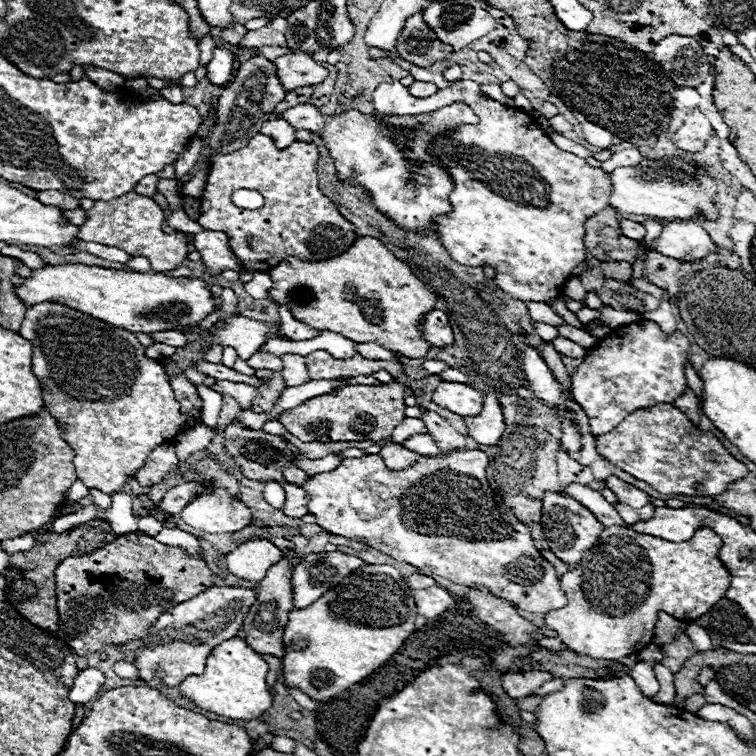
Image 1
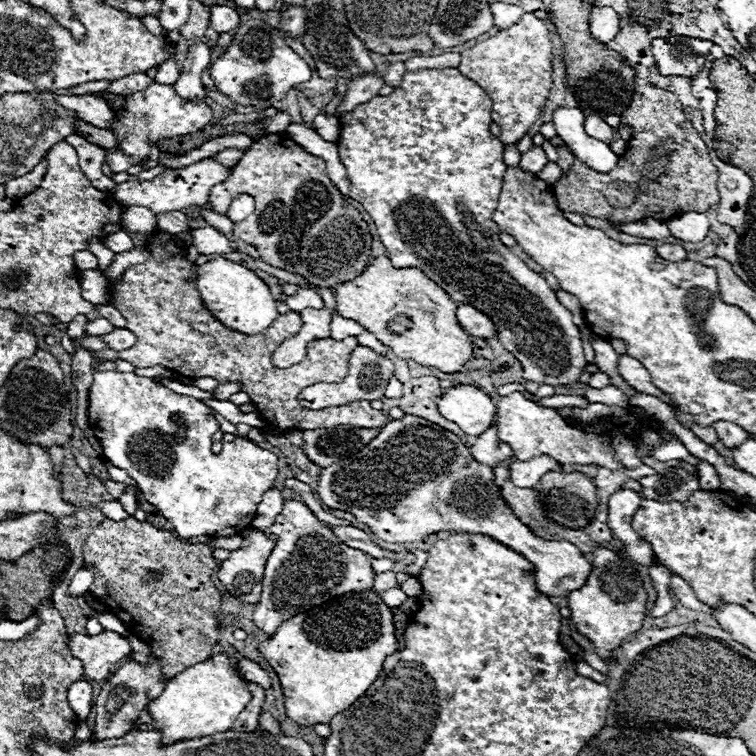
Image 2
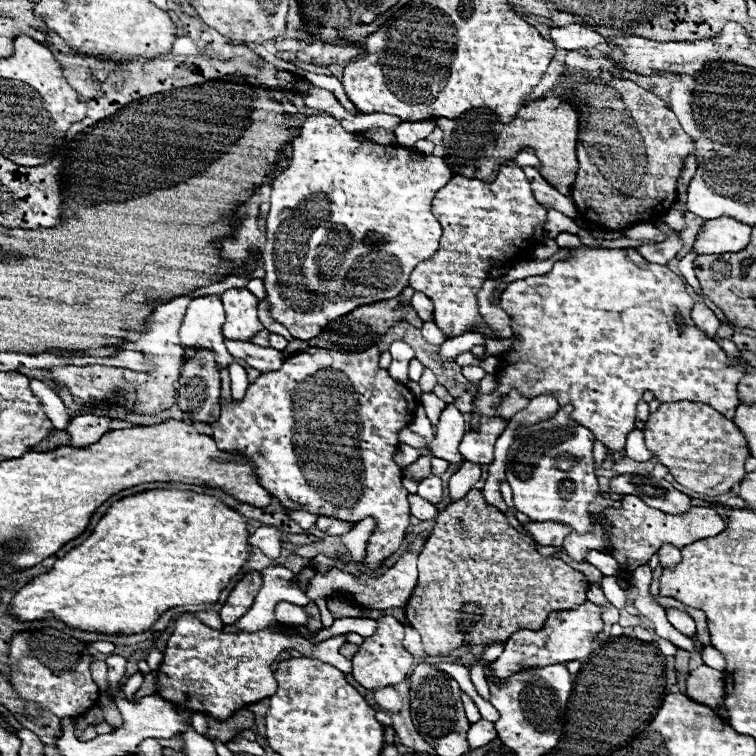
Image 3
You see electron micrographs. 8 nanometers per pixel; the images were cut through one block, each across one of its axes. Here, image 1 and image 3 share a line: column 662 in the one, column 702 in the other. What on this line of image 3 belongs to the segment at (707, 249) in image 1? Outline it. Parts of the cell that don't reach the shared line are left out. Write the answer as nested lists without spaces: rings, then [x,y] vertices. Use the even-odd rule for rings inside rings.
[[[734,218],[708,220],[696,236],[692,250],[696,254],[724,254],[740,252],[750,242],[750,226]]]

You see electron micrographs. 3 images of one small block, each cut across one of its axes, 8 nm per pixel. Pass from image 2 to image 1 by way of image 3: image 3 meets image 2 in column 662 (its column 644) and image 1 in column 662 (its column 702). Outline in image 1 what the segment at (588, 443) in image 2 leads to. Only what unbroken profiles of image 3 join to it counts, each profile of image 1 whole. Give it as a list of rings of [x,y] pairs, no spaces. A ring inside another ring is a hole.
[[[668,404],[636,410],[620,422],[612,434],[596,438],[596,450],[614,466],[650,484],[660,494],[670,496],[718,496],[728,490],[728,484],[742,480],[748,474],[748,468],[736,460],[712,432],[700,430],[686,414]]]

